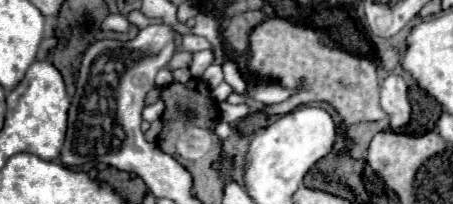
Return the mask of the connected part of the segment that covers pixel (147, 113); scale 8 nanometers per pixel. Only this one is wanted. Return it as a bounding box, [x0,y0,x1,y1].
[142,100,164,122]

